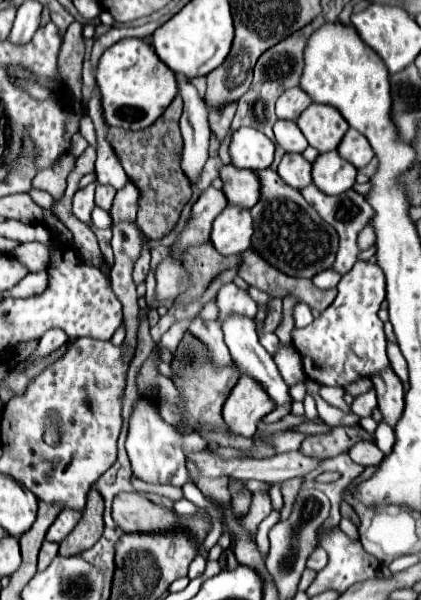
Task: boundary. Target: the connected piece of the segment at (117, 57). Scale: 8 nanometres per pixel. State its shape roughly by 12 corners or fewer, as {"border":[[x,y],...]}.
{"border":[[121,39],[97,67],[107,125],[153,125],[179,93],[149,43]]}

